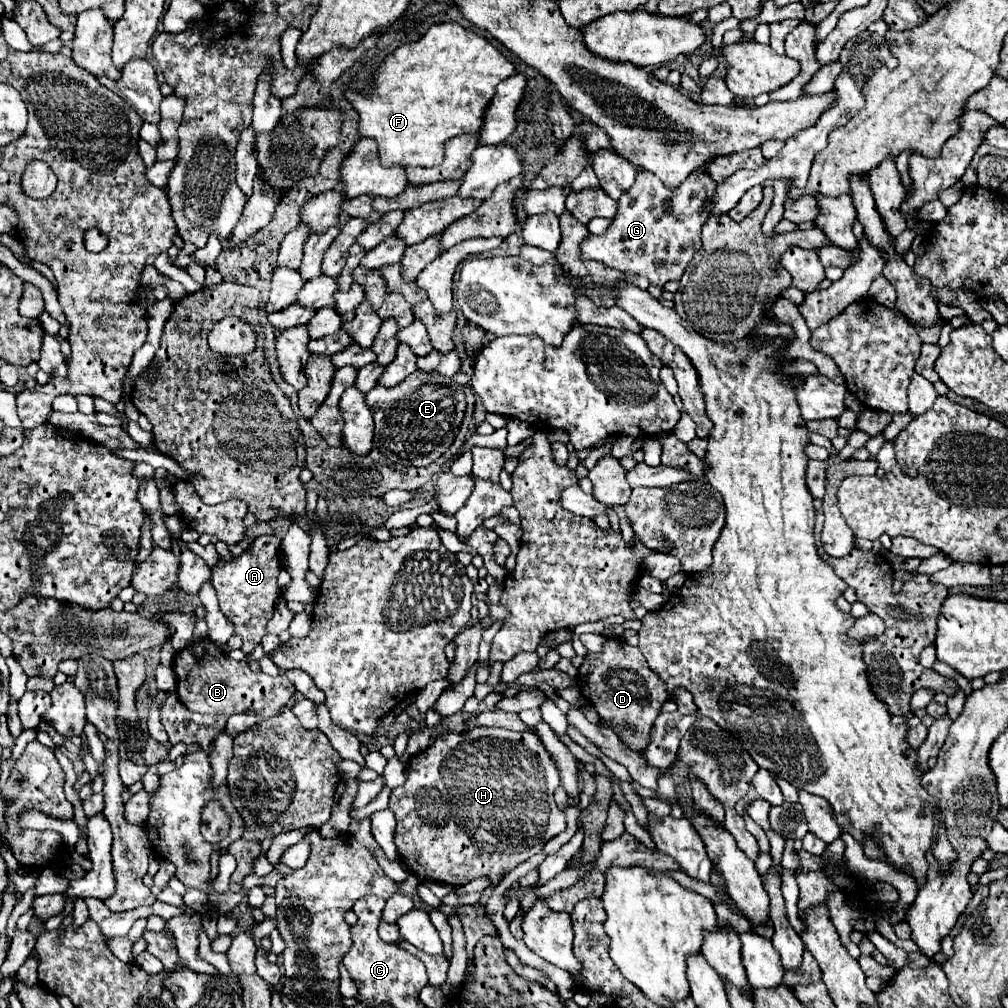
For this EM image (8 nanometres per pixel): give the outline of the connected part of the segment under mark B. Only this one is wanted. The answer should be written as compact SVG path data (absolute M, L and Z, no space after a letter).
M208 637L176 651L172 671L178 679L176 695L180 703L196 713L226 717L234 713L256 713L260 719L270 719L272 715L278 715L296 693L294 685L284 675L270 677L262 671L254 673L246 661L232 661Z

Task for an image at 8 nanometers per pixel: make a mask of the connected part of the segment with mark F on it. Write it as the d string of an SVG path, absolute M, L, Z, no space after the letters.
M438 23L438 25L432 25L428 29L428 33L416 41L416 43L408 43L408 45L402 45L398 47L392 55L386 57L386 61L380 65L380 73L376 75L376 89L372 93L362 93L362 91L346 91L346 97L350 99L350 103L356 107L358 115L360 115L360 135L362 137L372 137L376 139L378 147L380 147L380 161L390 167L390 165L402 165L402 167L414 167L414 165L420 165L420 167L434 167L434 165L440 165L444 161L444 143L456 135L462 135L462 133L478 133L480 131L480 123L484 121L484 111L488 109L488 103L492 101L492 95L496 93L496 85L508 77L512 77L514 73L518 73L514 69L514 65L494 47L490 45L482 35L470 31L470 29L464 29L462 25L458 23Z

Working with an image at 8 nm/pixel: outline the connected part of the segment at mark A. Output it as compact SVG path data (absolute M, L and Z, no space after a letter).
M262 535L254 541L246 553L236 557L230 563L220 561L214 567L214 589L220 595L220 609L222 613L234 623L236 635L242 637L244 653L252 653L254 647L260 643L262 635L266 633L266 623L272 619L274 603L280 595L276 585L276 577L280 573L280 541L274 535Z

